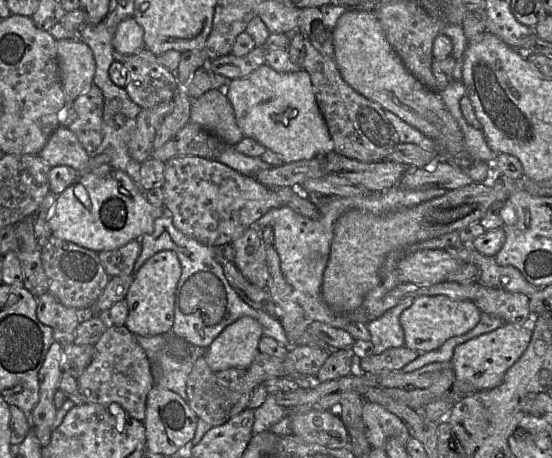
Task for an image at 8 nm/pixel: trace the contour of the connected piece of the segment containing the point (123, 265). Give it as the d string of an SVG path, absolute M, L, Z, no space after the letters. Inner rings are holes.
M140 239L131 240L124 246L98 252L99 259L106 273L110 277L133 274L134 264L142 251Z

